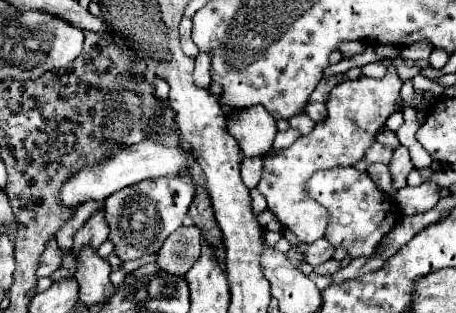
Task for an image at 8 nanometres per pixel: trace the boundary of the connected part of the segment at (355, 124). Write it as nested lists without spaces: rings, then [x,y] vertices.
[[[394,64],[386,68],[386,76],[376,80],[360,76],[356,80],[340,82],[332,88],[326,108],[328,116],[324,122],[316,124],[306,136],[300,136],[292,146],[270,150],[264,156],[262,180],[256,186],[266,198],[268,208],[276,214],[282,226],[286,226],[300,242],[314,242],[326,234],[328,210],[318,202],[310,200],[304,192],[306,180],[322,168],[352,166],[364,158],[366,148],[376,140],[376,134],[384,128],[386,118],[396,112],[396,98],[400,96],[402,80]]]

